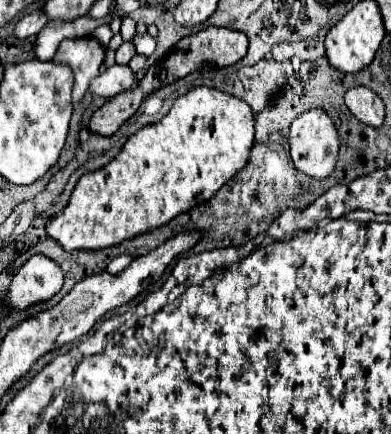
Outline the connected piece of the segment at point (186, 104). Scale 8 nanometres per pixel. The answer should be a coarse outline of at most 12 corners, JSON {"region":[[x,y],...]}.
{"region":[[195,87],[85,173],[47,233],[107,249],[209,201],[251,107]]}

